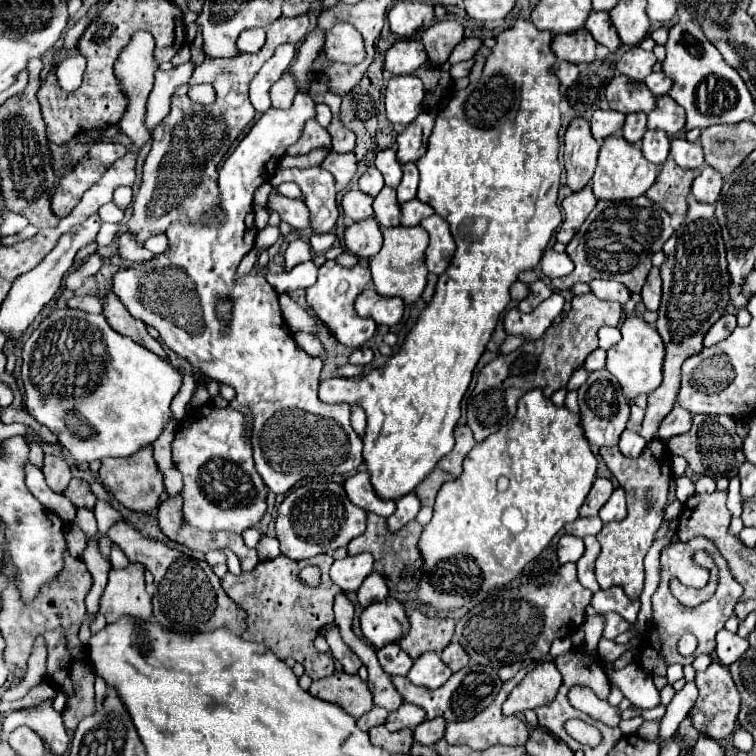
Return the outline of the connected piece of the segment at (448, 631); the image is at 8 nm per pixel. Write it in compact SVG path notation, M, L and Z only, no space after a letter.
M414 610L408 620L410 632L408 636L398 640L398 646L412 660L416 660L424 652L440 652L450 644L454 628L434 628L434 618L428 618L418 610Z

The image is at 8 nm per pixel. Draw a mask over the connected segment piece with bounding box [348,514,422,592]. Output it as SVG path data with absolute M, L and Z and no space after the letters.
M368 514L366 532L348 544L348 554L370 552L374 556L374 570L386 578L388 588L396 592L412 592L418 586L418 572L420 572L418 568L422 568L422 556L416 546L420 534L422 534L422 526L416 520L406 524L398 534L390 534L386 530L386 520L382 516Z

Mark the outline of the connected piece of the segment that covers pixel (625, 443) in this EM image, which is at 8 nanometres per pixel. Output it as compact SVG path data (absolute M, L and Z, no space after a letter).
M626 428L626 430L622 432L618 448L620 448L620 452L622 452L624 456L628 456L628 458L638 458L640 452L644 450L644 446L646 446L646 440L638 434L638 430Z

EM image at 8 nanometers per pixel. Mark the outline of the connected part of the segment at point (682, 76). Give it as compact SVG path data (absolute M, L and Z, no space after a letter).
M678 22L670 28L662 70L674 82L668 94L686 110L686 130L704 130L712 124L736 124L752 118L754 100L744 80L724 62L722 54L706 40L694 22Z

